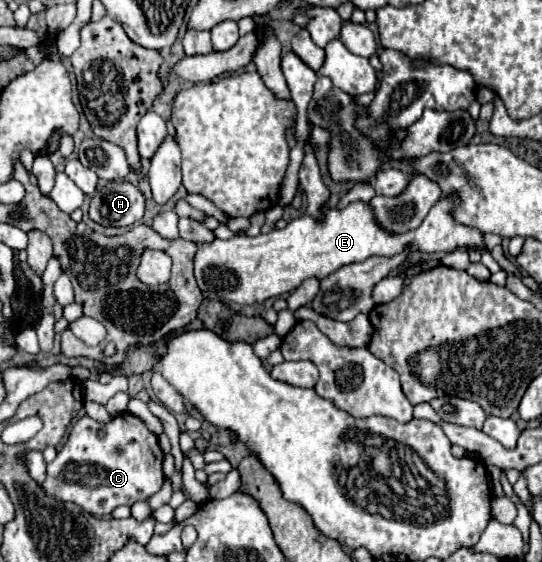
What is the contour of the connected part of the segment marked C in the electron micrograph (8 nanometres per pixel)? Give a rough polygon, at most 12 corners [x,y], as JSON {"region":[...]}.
{"region":[[80,417],[42,489],[104,517],[160,491],[158,437]]}

